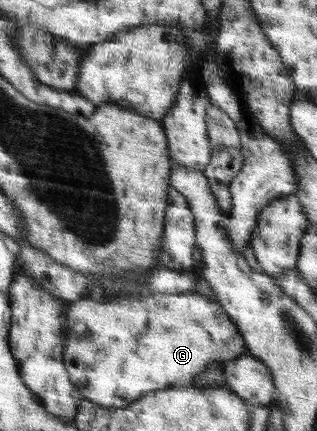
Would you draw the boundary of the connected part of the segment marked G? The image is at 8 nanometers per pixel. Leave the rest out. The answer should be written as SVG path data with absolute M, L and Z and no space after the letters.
M192 292L180 294L136 293L121 299L80 298L68 306L68 320L64 333L68 346L63 363L70 381L85 402L100 407L126 408L144 393L162 389L190 387L196 376L208 368L228 364L229 360L248 353L244 337L226 315L226 310L214 298Z

